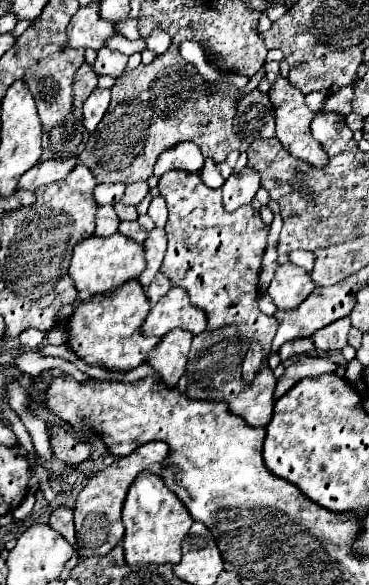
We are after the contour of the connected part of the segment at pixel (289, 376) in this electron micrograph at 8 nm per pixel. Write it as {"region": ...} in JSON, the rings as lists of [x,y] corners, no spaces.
{"region":[[[301,356],[297,362],[289,364],[285,368],[285,374],[279,378],[277,388],[273,398],[281,398],[291,386],[295,386],[299,380],[303,378],[311,378],[311,376],[321,376],[325,372],[333,372],[337,366],[327,360],[327,358],[319,358],[319,356]]]}

